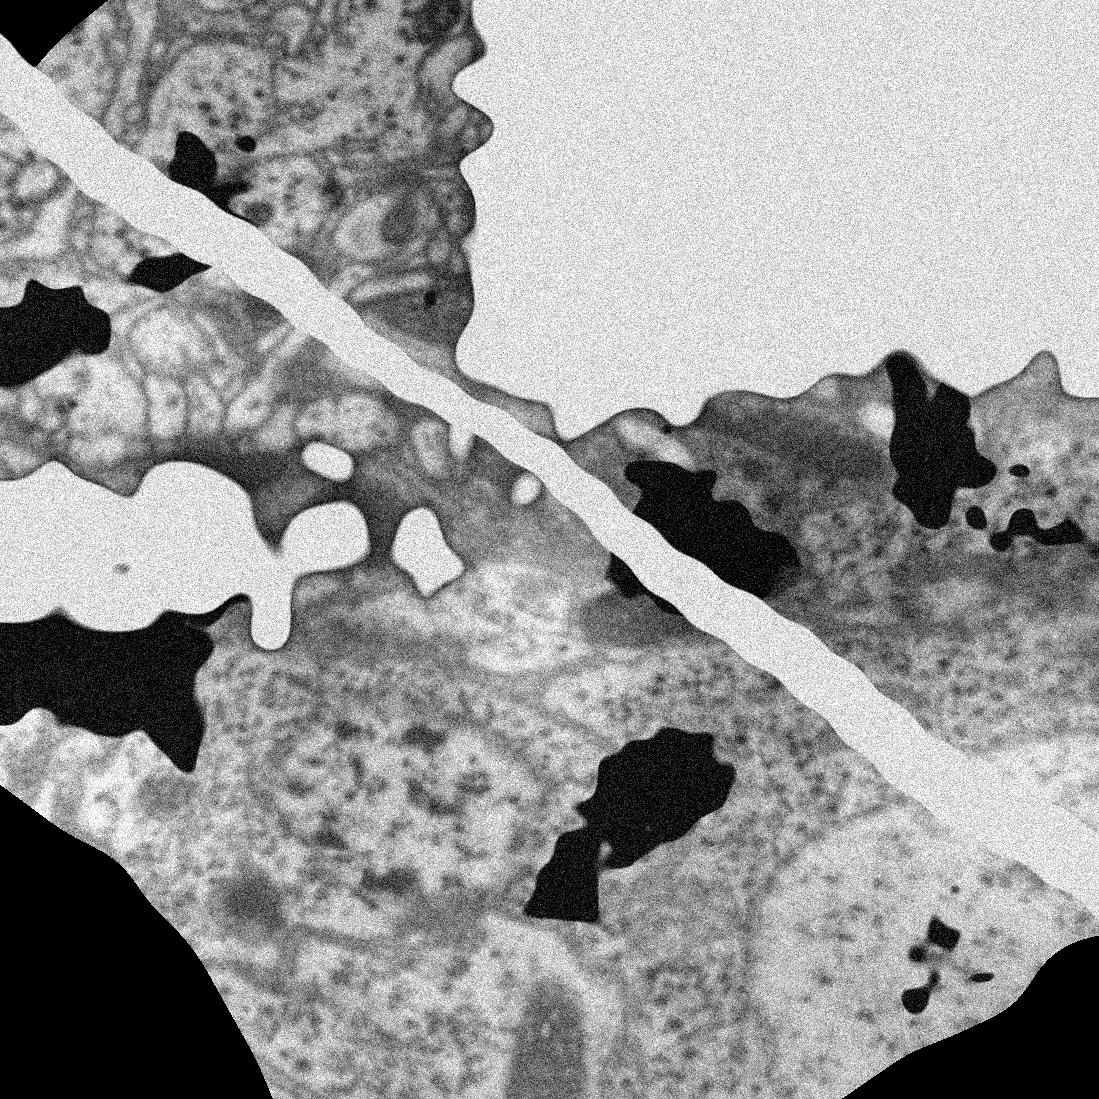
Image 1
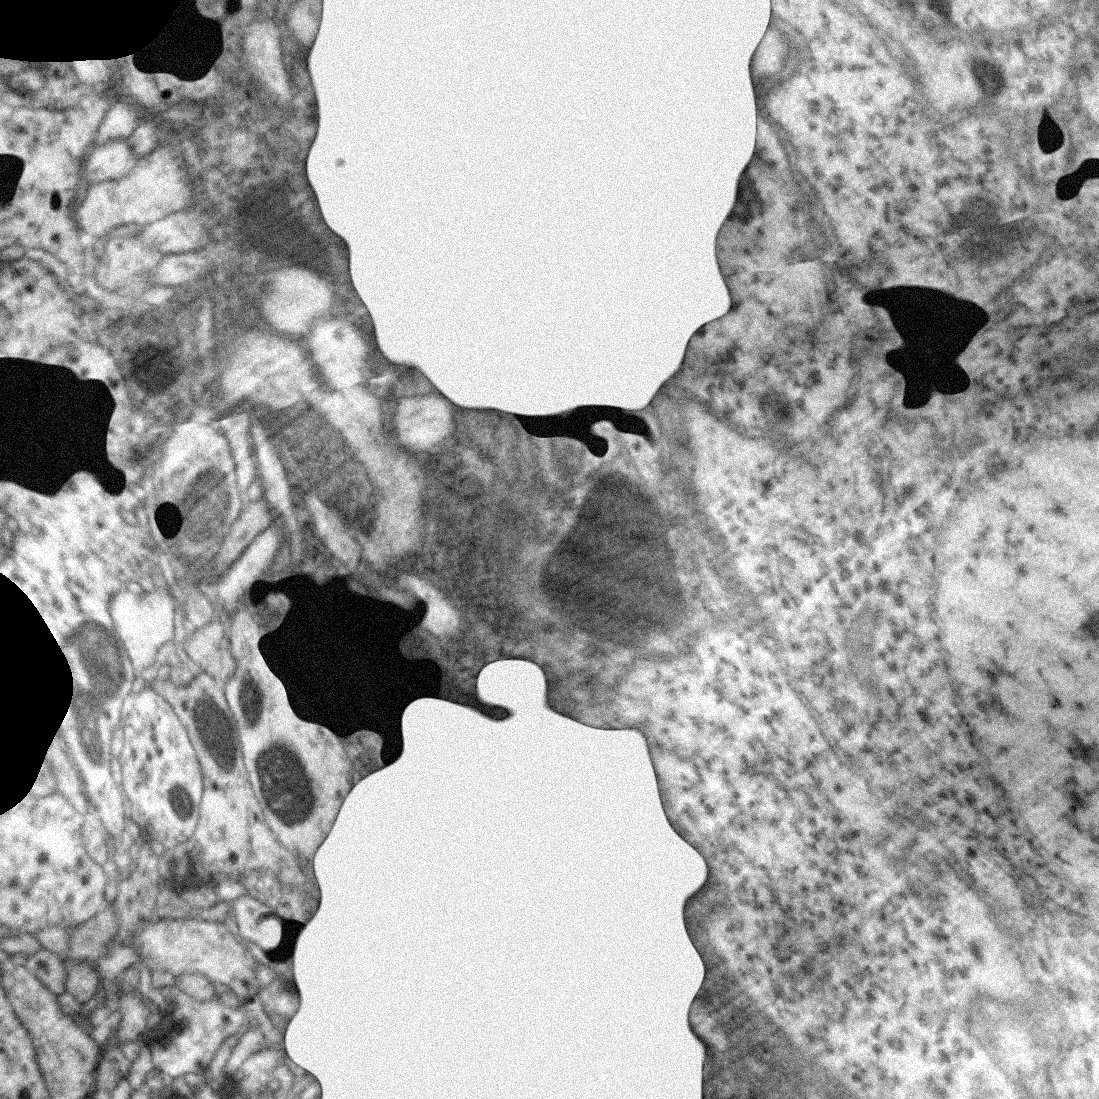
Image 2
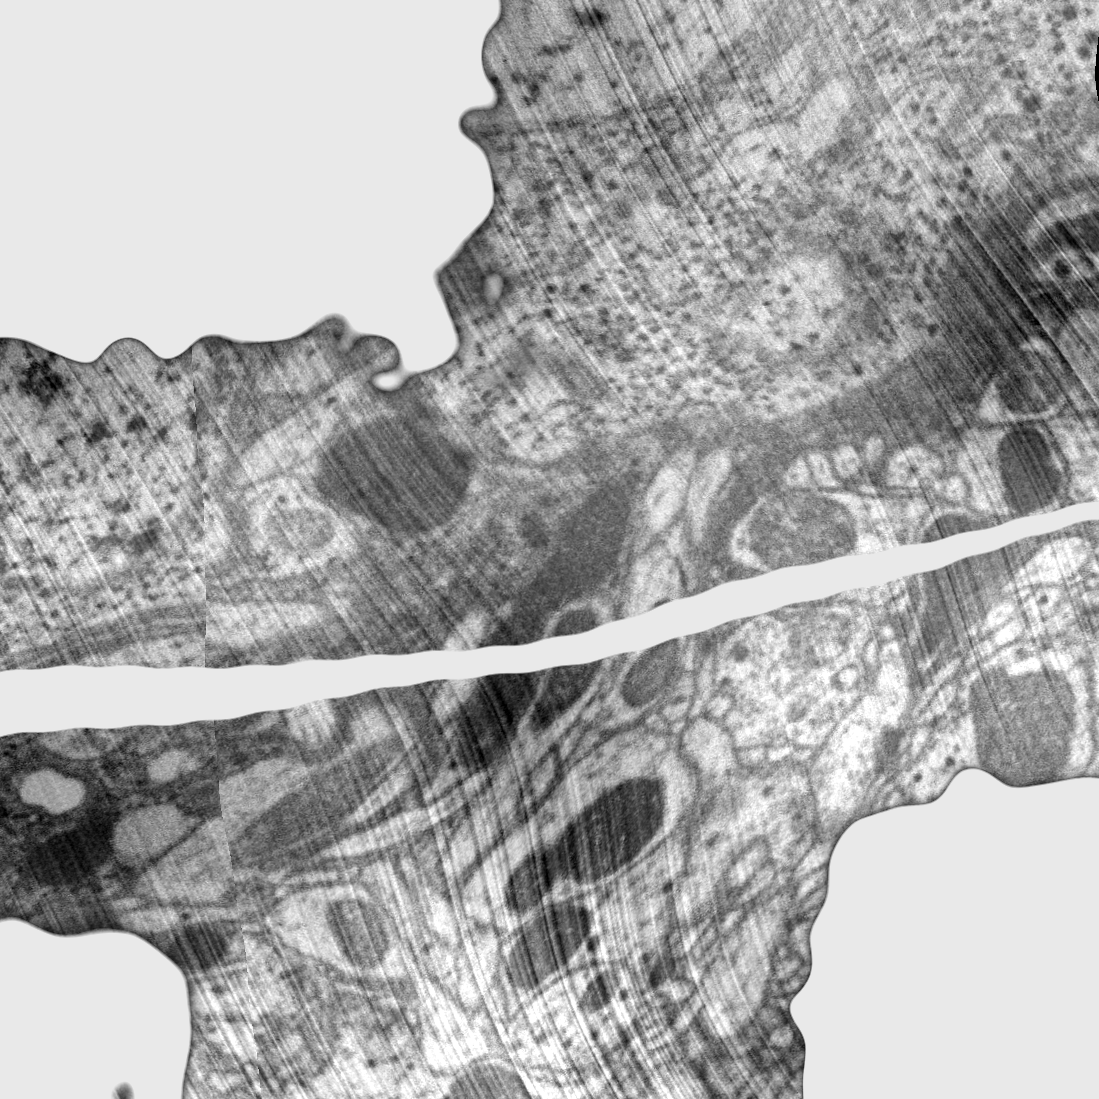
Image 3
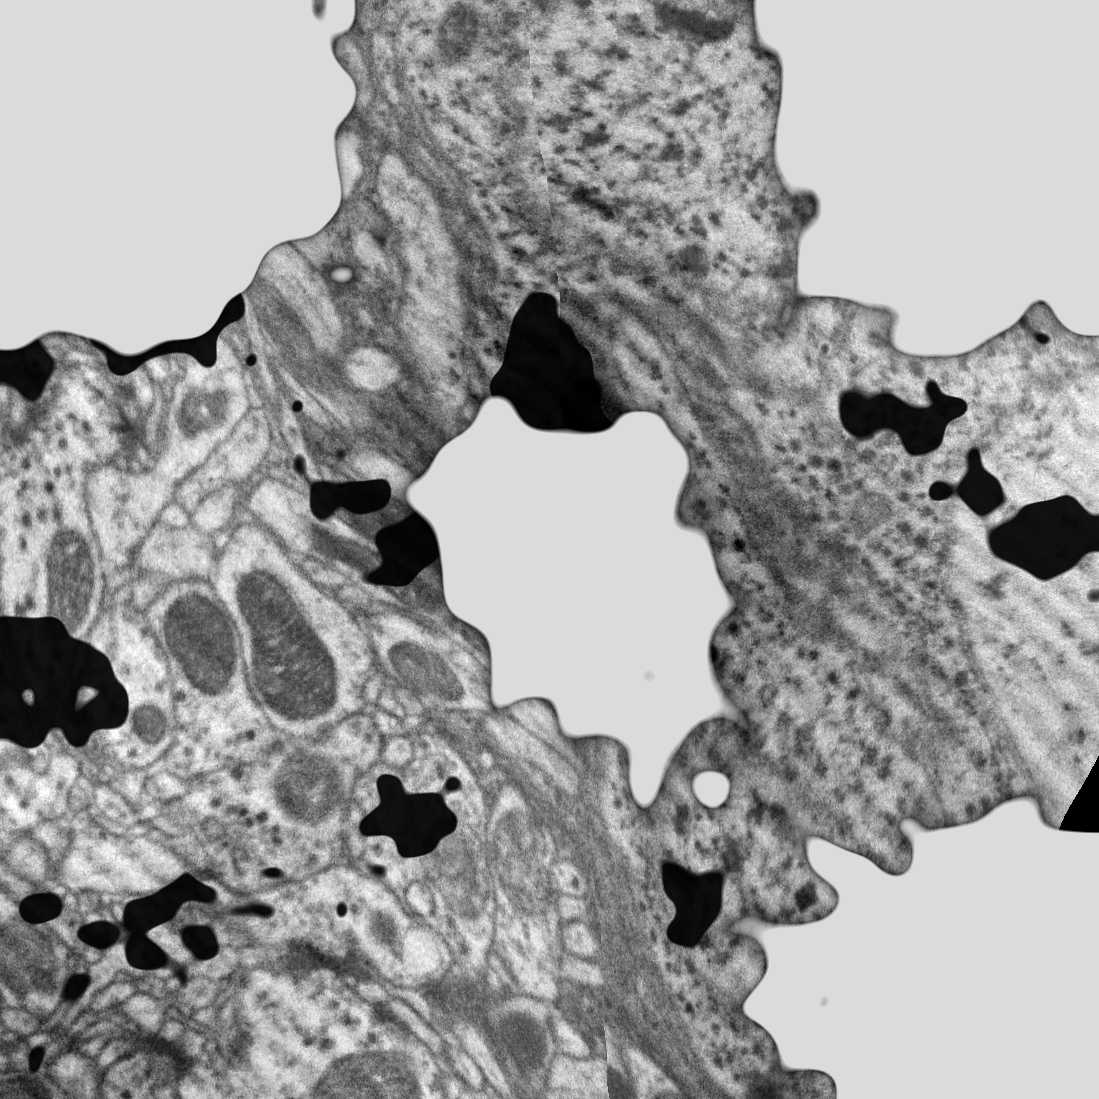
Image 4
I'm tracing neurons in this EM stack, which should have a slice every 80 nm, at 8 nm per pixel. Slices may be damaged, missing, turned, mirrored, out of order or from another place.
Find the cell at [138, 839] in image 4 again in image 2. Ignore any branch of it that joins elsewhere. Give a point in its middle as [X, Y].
[204, 949]

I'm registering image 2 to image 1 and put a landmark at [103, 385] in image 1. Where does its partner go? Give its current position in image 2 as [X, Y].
[153, 186]

